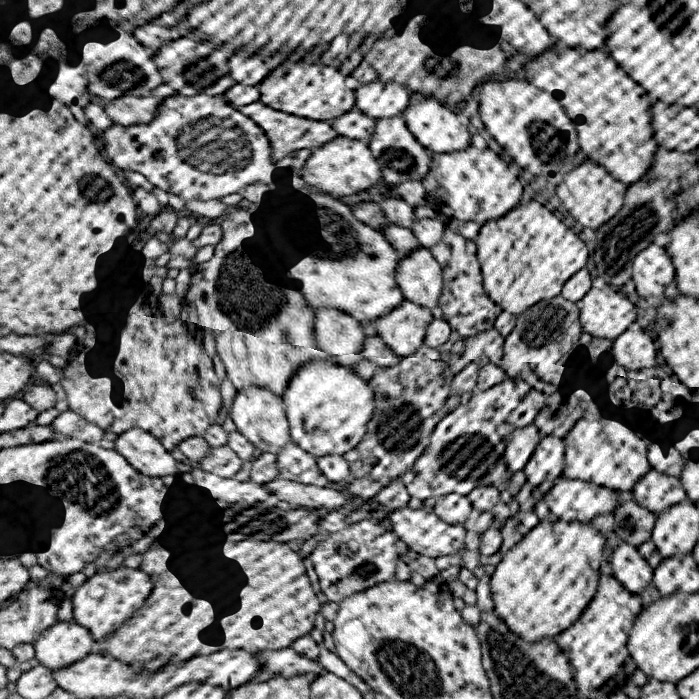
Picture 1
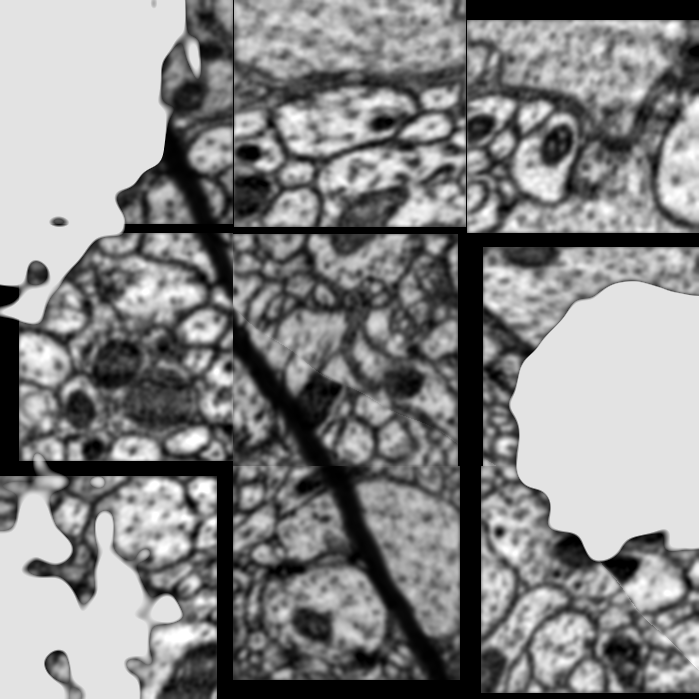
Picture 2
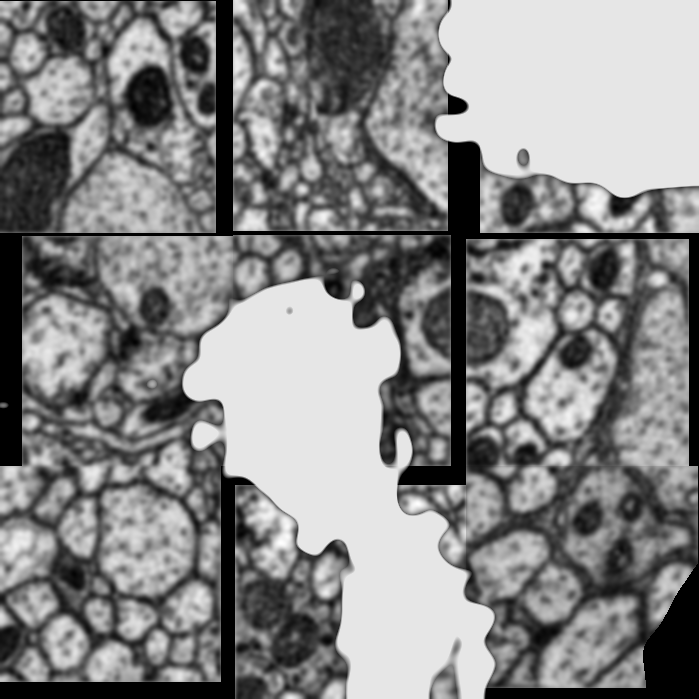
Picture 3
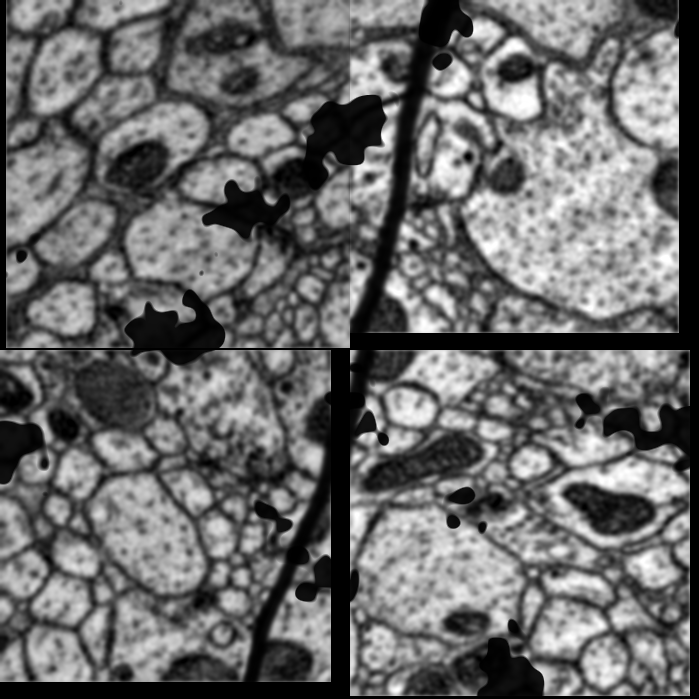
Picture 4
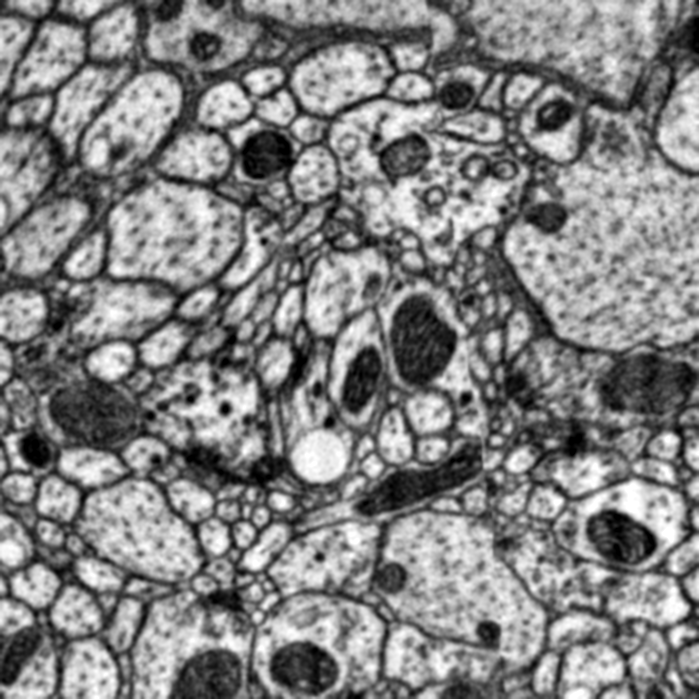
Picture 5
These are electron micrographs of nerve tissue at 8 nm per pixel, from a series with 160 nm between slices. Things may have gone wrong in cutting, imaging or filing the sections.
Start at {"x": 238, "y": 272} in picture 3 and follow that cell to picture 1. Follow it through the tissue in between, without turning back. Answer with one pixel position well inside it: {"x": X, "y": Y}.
{"x": 328, "y": 411}

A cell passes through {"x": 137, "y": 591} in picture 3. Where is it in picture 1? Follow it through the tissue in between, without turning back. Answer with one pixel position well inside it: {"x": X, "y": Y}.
{"x": 542, "y": 584}

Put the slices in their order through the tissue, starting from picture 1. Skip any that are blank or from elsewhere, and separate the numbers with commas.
1, 4, 5, 2, 3

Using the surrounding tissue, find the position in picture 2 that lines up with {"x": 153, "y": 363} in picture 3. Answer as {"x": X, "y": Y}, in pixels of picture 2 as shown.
{"x": 327, "y": 522}

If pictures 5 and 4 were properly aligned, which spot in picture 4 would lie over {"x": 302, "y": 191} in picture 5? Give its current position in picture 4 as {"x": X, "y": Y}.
{"x": 323, "y": 219}

